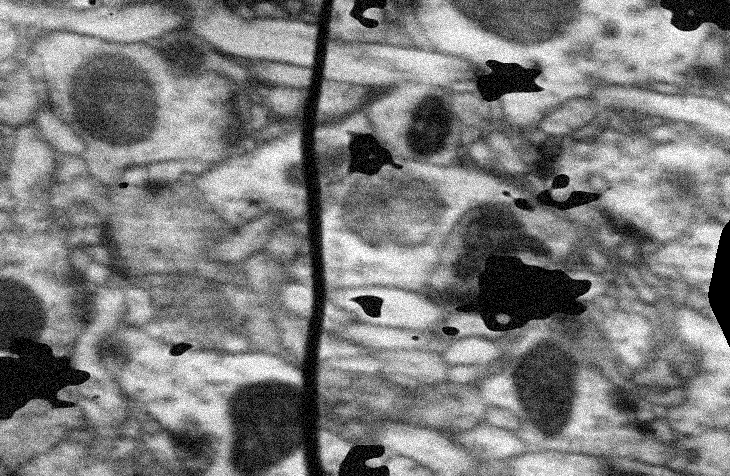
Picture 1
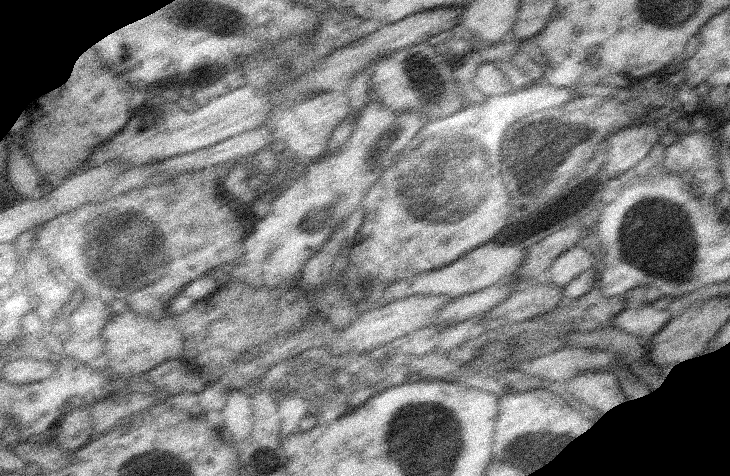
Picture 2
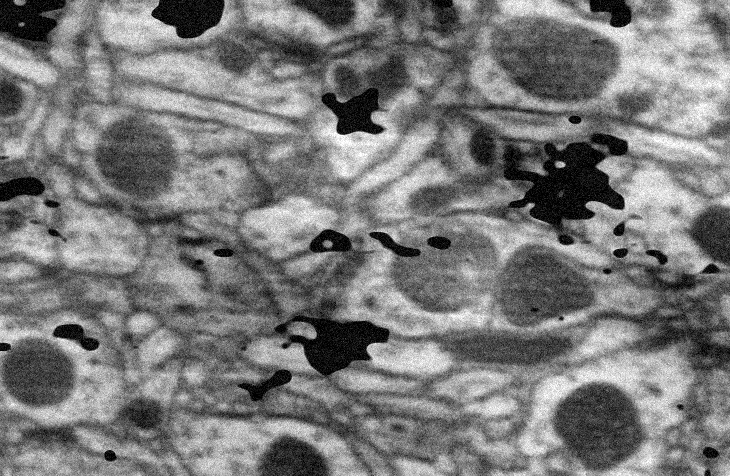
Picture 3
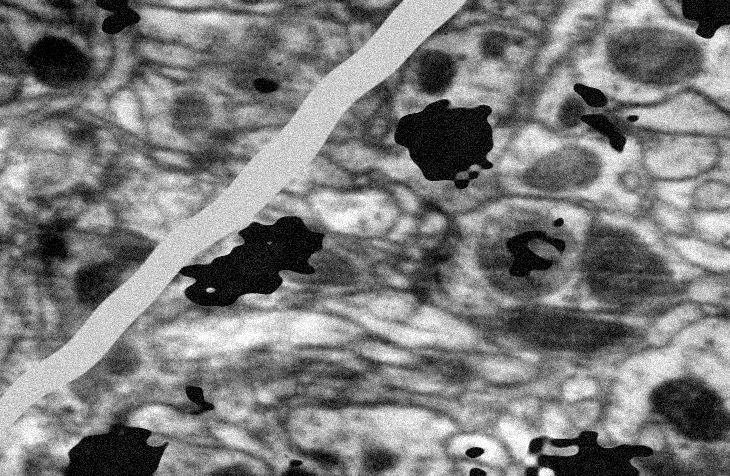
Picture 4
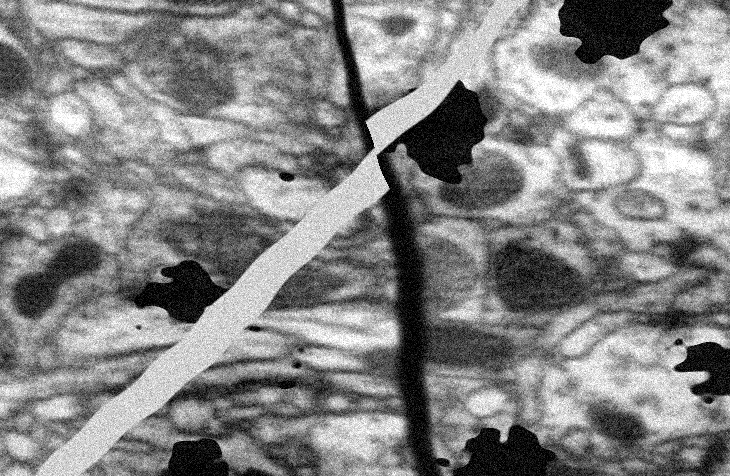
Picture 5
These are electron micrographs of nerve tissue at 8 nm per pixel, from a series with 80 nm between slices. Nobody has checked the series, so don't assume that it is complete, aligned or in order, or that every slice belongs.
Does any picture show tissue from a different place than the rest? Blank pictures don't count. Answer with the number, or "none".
none

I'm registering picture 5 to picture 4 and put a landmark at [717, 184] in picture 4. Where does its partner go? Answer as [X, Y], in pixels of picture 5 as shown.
[639, 195]

